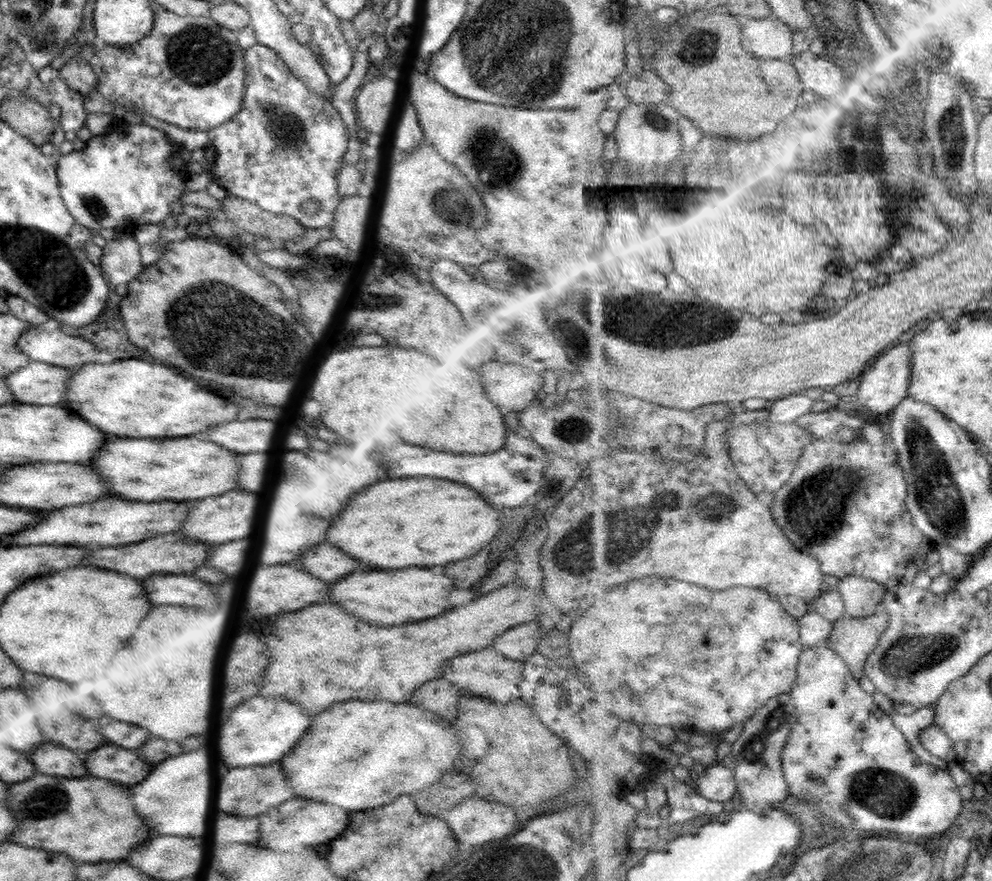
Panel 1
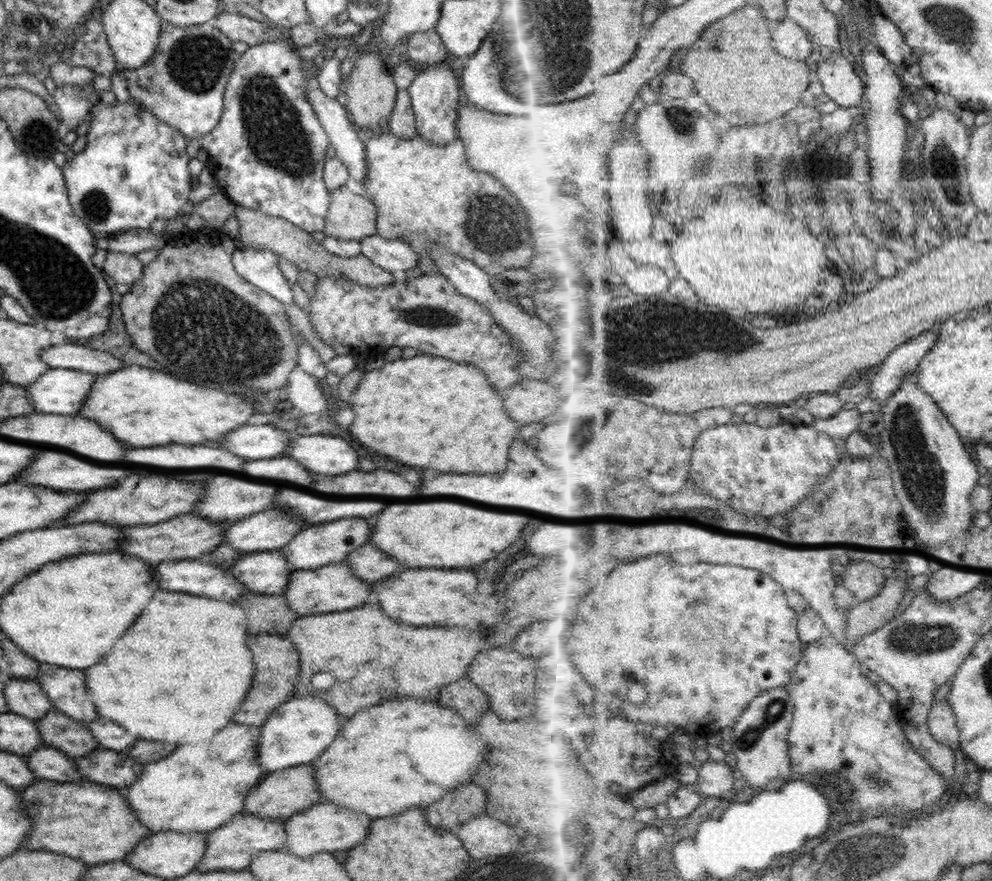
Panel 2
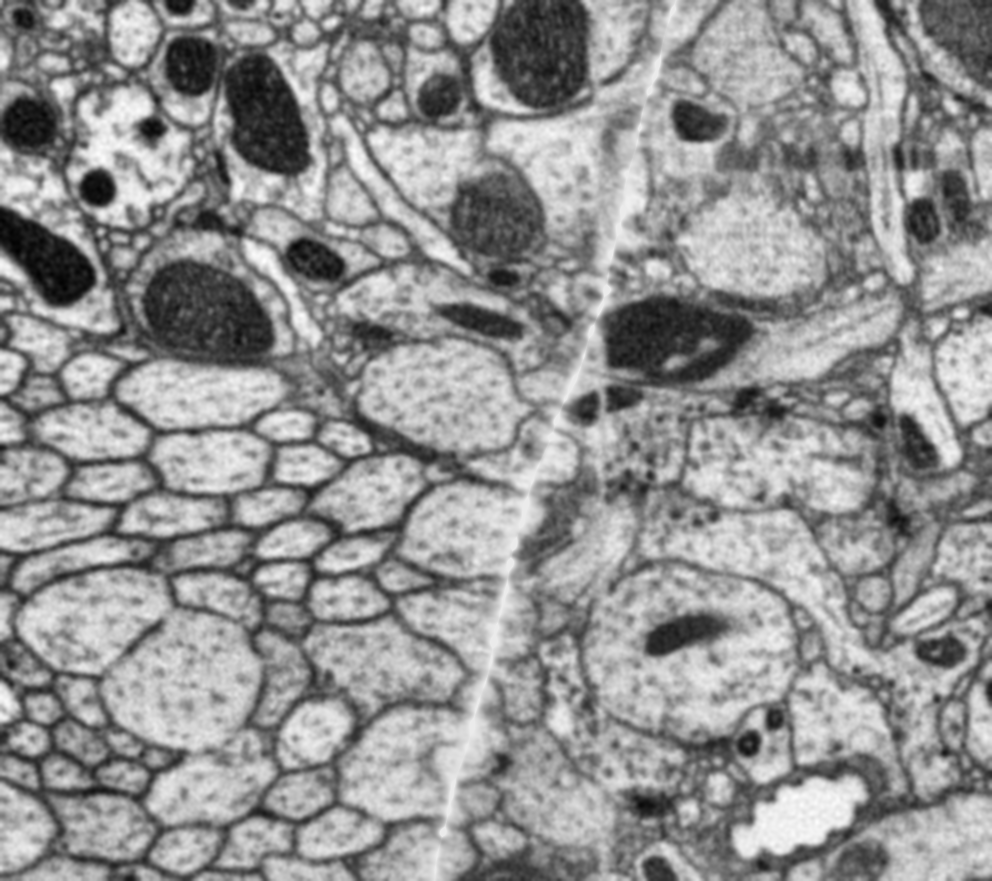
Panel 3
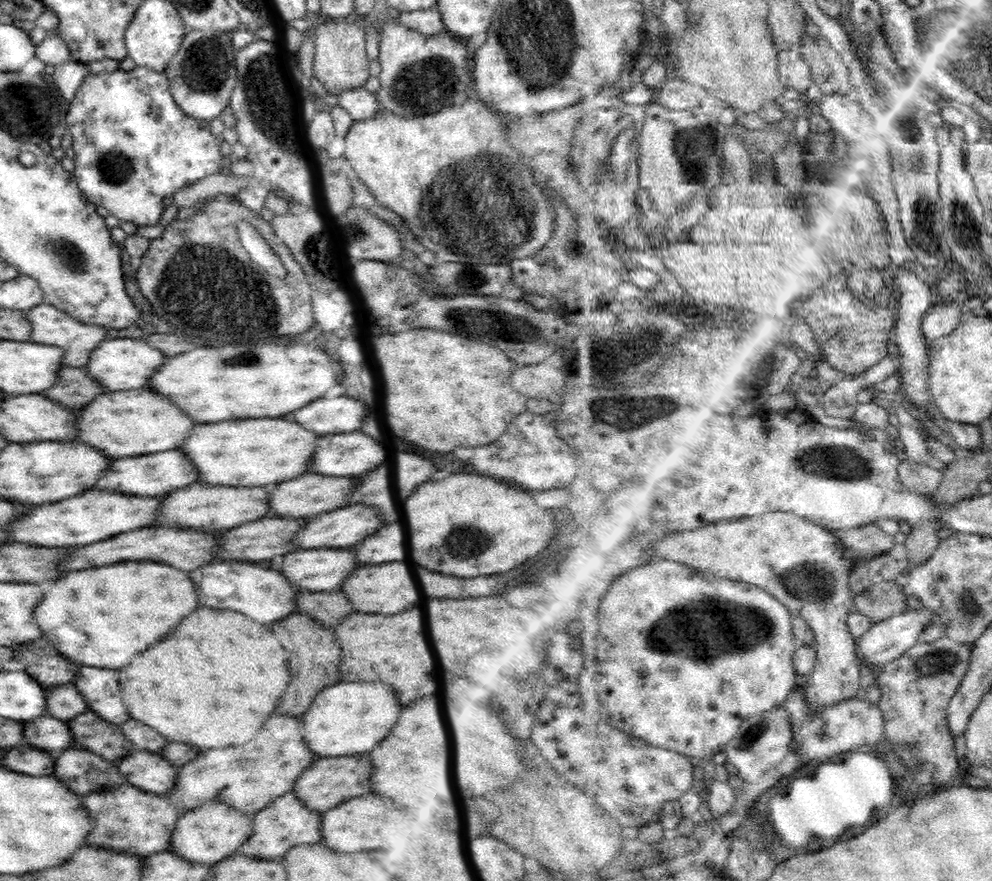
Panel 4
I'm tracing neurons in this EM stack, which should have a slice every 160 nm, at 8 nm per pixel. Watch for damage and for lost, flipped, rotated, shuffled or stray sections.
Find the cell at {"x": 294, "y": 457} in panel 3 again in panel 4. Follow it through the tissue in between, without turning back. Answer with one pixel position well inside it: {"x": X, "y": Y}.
{"x": 344, "y": 455}

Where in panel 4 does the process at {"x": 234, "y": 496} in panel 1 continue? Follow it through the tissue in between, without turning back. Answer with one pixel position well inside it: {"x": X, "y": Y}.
{"x": 306, "y": 496}

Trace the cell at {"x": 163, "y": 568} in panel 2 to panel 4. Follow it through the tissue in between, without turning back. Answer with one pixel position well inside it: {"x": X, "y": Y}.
{"x": 261, "y": 594}

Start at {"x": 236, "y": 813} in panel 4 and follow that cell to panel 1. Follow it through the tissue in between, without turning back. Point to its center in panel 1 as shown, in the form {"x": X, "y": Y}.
{"x": 169, "y": 858}

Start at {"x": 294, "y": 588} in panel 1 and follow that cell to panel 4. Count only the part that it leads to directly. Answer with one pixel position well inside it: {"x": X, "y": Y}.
{"x": 388, "y": 588}

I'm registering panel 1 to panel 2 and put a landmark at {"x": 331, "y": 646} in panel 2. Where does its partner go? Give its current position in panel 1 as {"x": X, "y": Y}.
{"x": 319, "y": 640}

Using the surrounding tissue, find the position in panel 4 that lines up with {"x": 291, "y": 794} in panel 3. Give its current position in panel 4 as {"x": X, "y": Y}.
{"x": 302, "y": 788}

